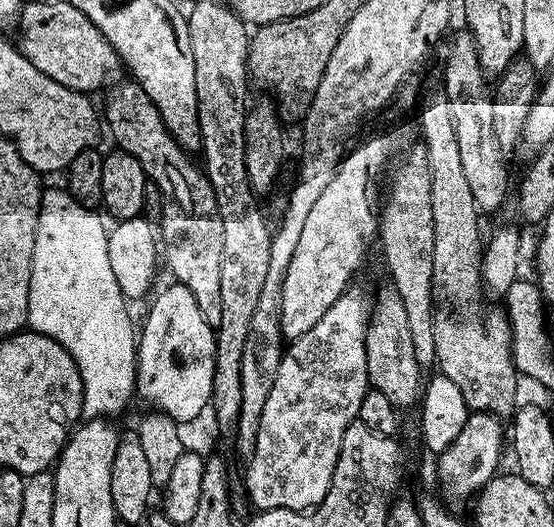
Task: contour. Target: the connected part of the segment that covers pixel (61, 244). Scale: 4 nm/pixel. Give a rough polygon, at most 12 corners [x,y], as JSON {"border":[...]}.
{"border":[[45,188],[27,324],[82,414],[136,393],[137,332],[97,210]]}

